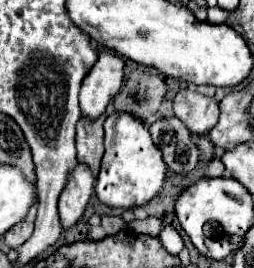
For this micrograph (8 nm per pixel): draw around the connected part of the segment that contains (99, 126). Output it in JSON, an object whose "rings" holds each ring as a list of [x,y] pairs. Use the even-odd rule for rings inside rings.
{"rings":[[[101,115],[95,121],[79,119],[77,123],[77,161],[85,163],[93,177],[99,173],[99,163],[103,157],[103,121],[107,115]]]}

